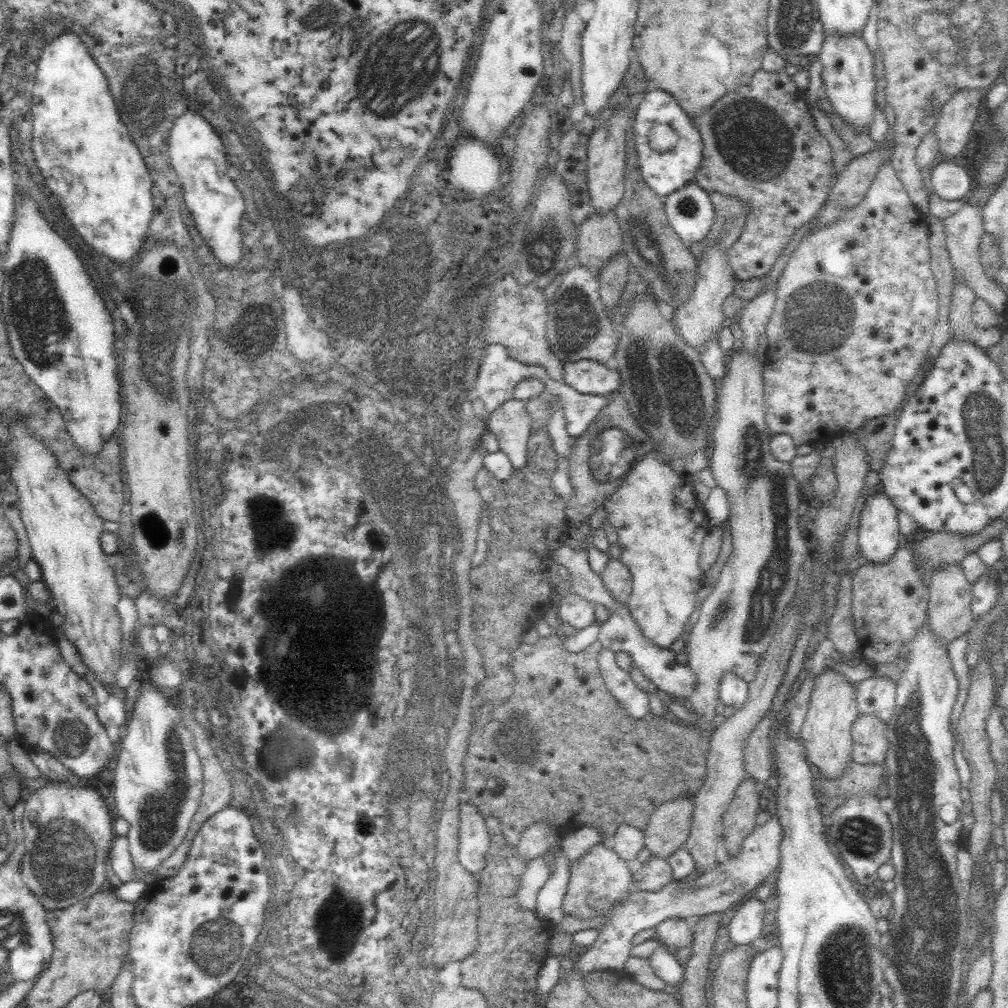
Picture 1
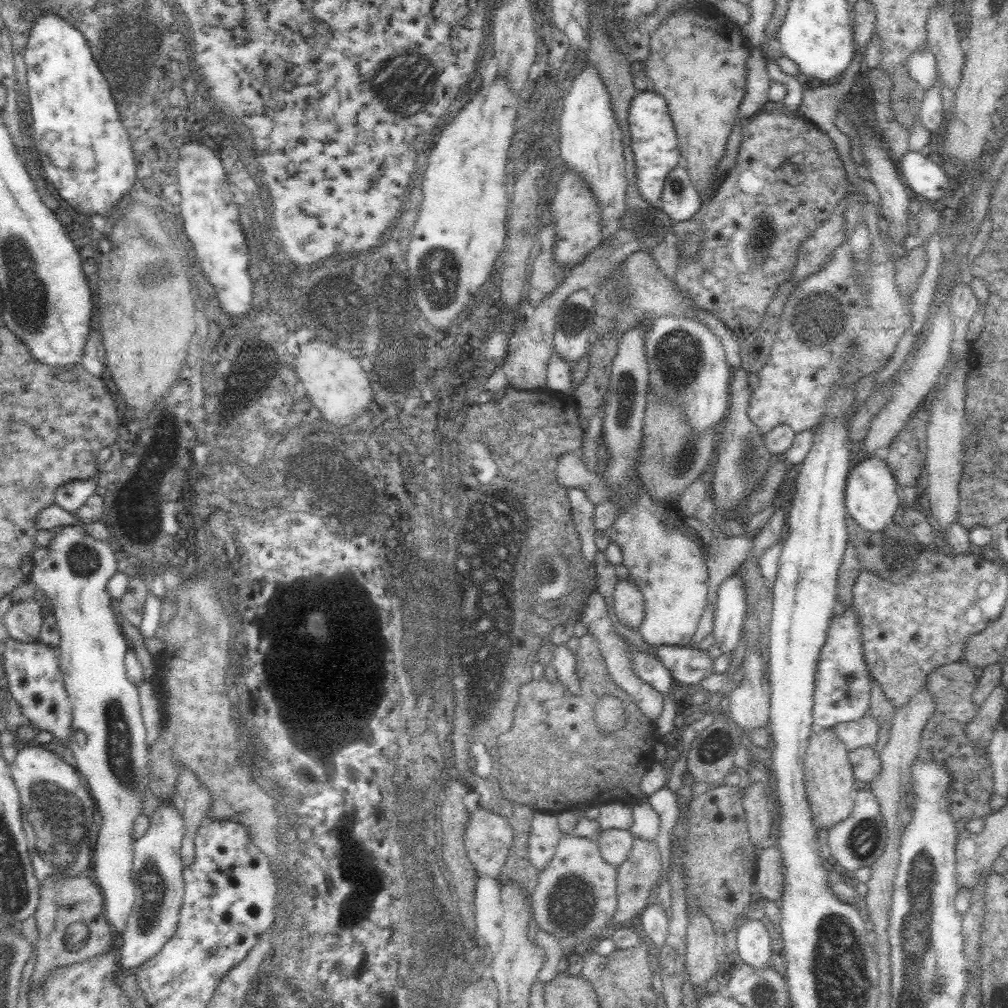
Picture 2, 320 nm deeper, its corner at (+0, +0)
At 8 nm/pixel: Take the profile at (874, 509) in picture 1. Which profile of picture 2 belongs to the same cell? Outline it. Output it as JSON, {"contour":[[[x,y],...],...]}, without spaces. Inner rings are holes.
{"contour":[[[872,456],[859,462],[850,469],[845,487],[847,513],[861,530],[880,532],[894,522],[895,513],[899,508],[898,502],[900,502],[896,493],[898,484],[884,460]]]}

